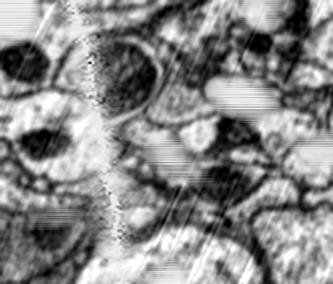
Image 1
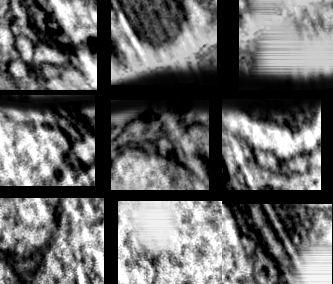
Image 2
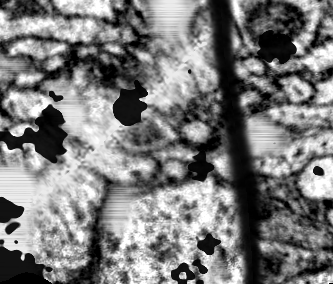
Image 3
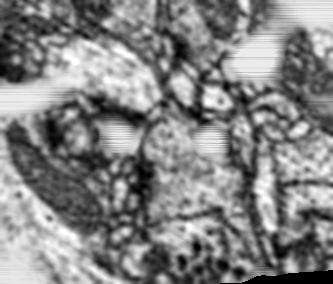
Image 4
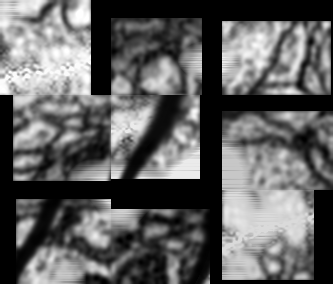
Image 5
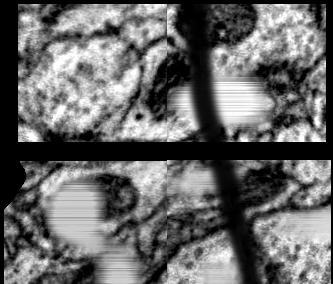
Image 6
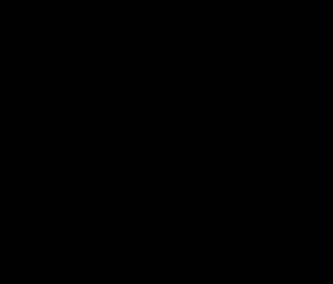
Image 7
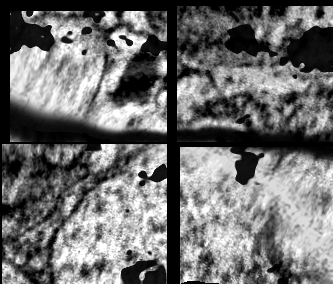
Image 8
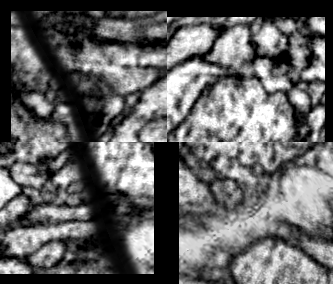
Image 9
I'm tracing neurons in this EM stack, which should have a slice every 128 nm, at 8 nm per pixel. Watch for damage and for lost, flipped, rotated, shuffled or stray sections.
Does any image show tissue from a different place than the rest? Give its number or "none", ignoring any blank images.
4

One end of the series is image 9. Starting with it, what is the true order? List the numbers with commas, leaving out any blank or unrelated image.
9, 5, 3, 1, 2, 6, 8

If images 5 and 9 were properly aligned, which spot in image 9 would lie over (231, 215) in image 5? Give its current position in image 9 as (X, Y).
(230, 62)

